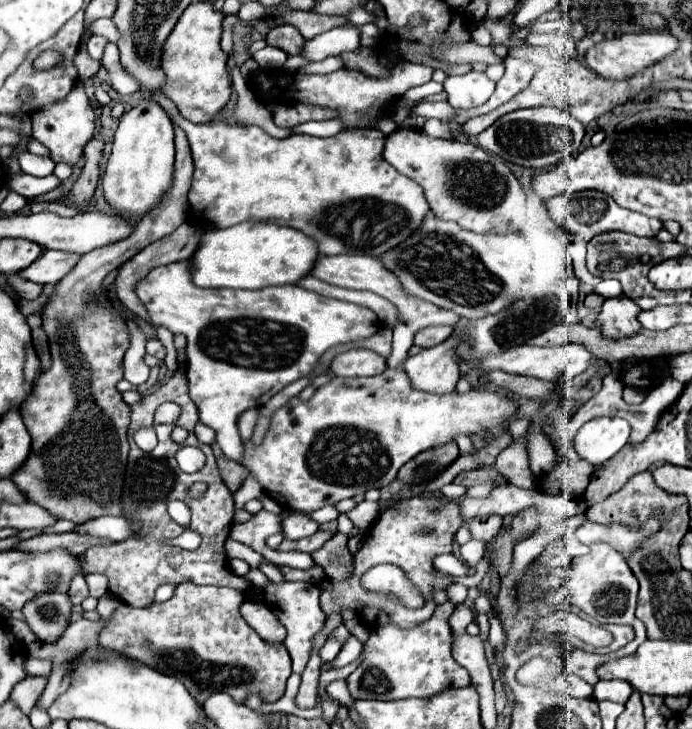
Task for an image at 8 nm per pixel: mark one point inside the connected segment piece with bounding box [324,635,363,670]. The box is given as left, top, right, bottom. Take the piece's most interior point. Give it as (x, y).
(351, 650)

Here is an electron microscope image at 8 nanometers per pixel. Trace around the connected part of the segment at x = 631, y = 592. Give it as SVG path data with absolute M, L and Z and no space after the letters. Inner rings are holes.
M595 543L595 545L591 545L589 555L573 559L573 565L571 565L571 571L569 571L569 589L577 589L577 605L587 615L591 615L595 621L599 621L601 625L619 623L619 625L631 625L635 629L635 639L626 645L626 649L623 647L619 651L605 656L585 651L583 651L583 656L567 656L566 671L573 671L589 684L595 685L599 681L595 673L597 665L633 655L637 651L637 647L647 639L643 623L635 617L639 583L637 583L633 571L625 565L625 559L615 549L609 549L609 545L605 545L605 543ZM593 579L597 579L597 583L593 583Z

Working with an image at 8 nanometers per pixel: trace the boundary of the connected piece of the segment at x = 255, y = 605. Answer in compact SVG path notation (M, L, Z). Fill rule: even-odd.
M245 601L241 605L241 615L261 635L261 639L269 643L283 643L285 627L277 621L277 617L273 617L269 607L261 605L261 601Z

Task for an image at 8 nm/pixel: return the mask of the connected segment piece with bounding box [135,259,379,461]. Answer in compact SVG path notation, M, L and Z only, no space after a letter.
M189 259L153 269L141 283L137 283L137 295L149 311L149 319L155 327L163 325L171 333L183 333L187 337L187 377L189 395L199 409L199 419L217 433L221 451L231 461L241 461L241 439L237 433L237 417L253 407L263 405L269 397L279 393L289 383L309 377L321 355L337 345L363 341L379 331L377 315L355 303L321 297L313 291L305 291L299 285L252 289L229 289L229 287L197 287L191 279Z

